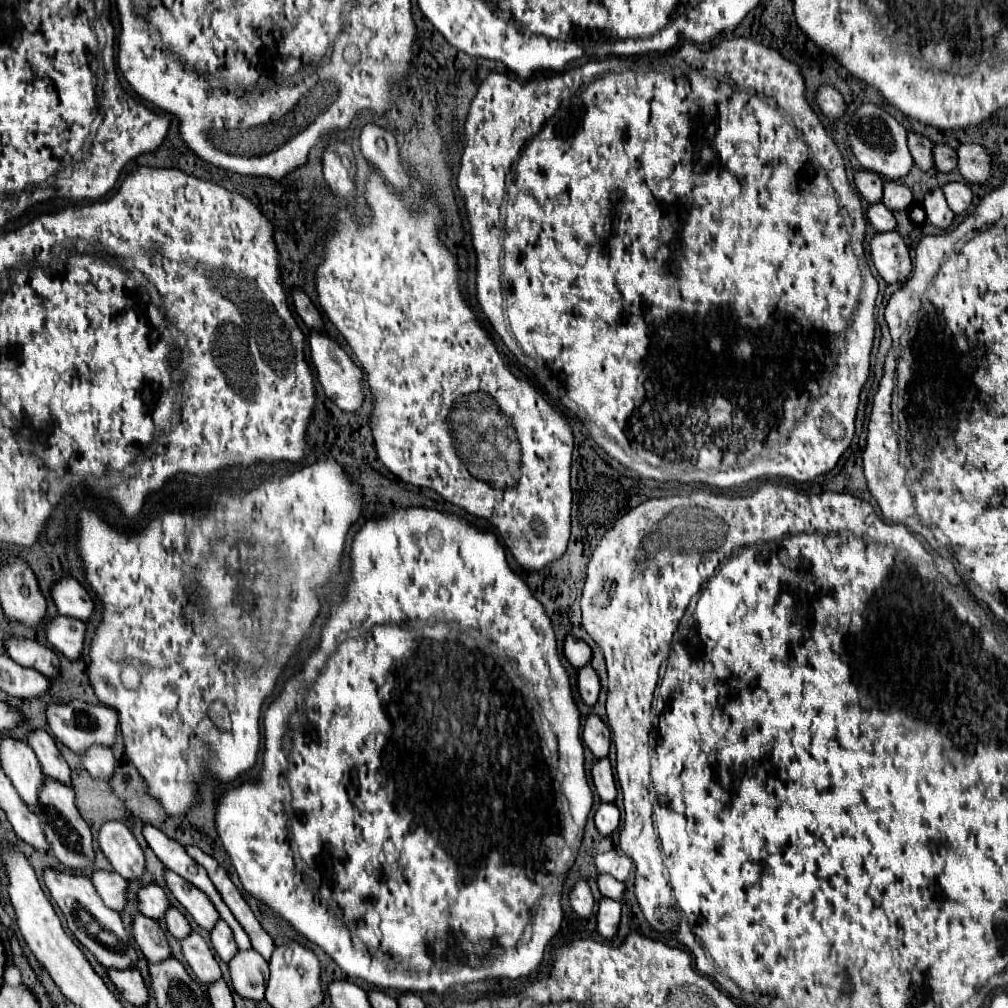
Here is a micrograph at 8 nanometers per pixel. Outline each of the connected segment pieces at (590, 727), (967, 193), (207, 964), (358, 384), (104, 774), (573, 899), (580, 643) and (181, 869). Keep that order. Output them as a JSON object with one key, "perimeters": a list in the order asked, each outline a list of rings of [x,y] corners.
{"perimeters":[[[[590,715],[584,725],[582,739],[586,747],[594,753],[596,759],[608,757],[610,751],[610,729],[604,725],[604,721],[598,715]]],[[[948,183],[944,189],[944,195],[946,195],[946,201],[950,205],[950,209],[956,213],[956,215],[962,215],[970,205],[972,205],[972,199],[974,199],[974,193],[972,189],[966,185],[966,183]]],[[[192,933],[180,945],[182,945],[182,953],[186,957],[188,967],[192,969],[194,977],[200,983],[222,979],[222,969],[220,969],[218,961],[214,959],[212,947],[210,947],[210,943],[206,939],[202,939],[198,933]]],[[[316,331],[310,333],[310,357],[312,357],[314,373],[324,389],[324,393],[330,397],[330,401],[336,403],[342,411],[348,411],[348,413],[358,411],[364,405],[364,393],[362,393],[364,371],[360,369],[360,365],[356,365],[350,359],[350,355],[342,347],[338,347],[336,341],[332,341],[330,337],[316,333]]],[[[94,745],[88,749],[88,753],[82,757],[84,761],[84,767],[86,771],[96,777],[96,779],[110,779],[114,777],[114,769],[116,769],[116,759],[114,759],[114,753],[112,749],[108,747],[100,747],[100,745]]],[[[578,881],[574,885],[574,889],[570,893],[570,905],[584,919],[588,919],[588,917],[594,915],[596,901],[594,901],[594,895],[592,895],[592,891],[590,891],[590,887],[588,887],[586,881]]],[[[568,635],[566,641],[564,641],[564,655],[566,659],[576,667],[584,667],[592,661],[592,649],[590,645],[584,641],[584,639],[578,639],[574,635]]],[[[146,825],[142,833],[144,833],[148,847],[158,855],[158,859],[166,865],[166,869],[172,869],[174,873],[178,873],[180,877],[184,877],[186,881],[202,889],[212,899],[214,907],[218,909],[224,921],[234,921],[232,913],[228,913],[228,905],[220,901],[220,893],[212,889],[212,881],[208,881],[208,873],[204,873],[204,869],[200,869],[200,865],[196,865],[196,861],[188,857],[186,849],[176,839],[170,839],[164,831],[156,829],[154,825]]]]}

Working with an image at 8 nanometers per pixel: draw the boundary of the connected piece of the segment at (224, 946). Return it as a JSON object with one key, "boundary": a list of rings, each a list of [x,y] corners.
{"boundary":[[[224,921],[216,923],[216,927],[210,933],[210,939],[212,939],[212,947],[216,949],[216,953],[224,963],[228,963],[238,953],[236,945],[232,945],[232,929],[228,929]]]}

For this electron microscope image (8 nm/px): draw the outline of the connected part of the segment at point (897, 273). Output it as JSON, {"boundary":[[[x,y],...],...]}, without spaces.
{"boundary":[[[896,231],[878,233],[870,241],[870,255],[876,271],[888,285],[902,283],[910,275],[912,261],[910,261],[908,245]]]}

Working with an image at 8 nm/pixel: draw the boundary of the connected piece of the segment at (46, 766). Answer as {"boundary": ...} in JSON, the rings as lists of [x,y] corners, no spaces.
{"boundary":[[[46,731],[30,733],[28,743],[32,745],[46,777],[52,777],[54,781],[64,781],[64,785],[72,785],[70,767],[68,767],[66,759],[62,757],[62,753],[58,751],[54,739]]]}

